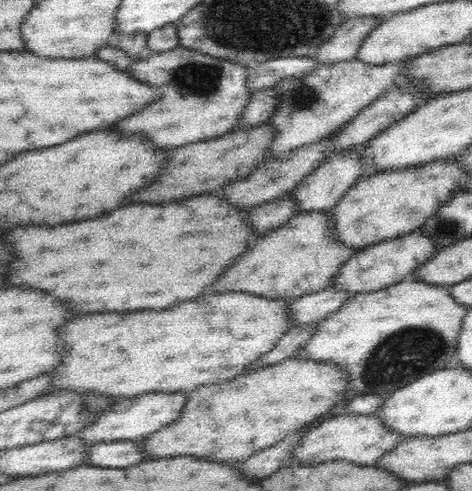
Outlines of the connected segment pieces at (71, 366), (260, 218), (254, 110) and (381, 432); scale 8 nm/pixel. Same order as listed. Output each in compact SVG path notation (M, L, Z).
M226 291L210 293L210 296L202 294L194 300L160 310L84 316L58 330L58 334L62 334L62 344L66 344L66 362L61 362L62 366L48 374L53 376L53 387L48 395L54 392L96 392L103 396L132 398L158 392L188 394L198 387L233 380L243 375L254 360L270 352L280 338L294 328L288 317L290 301Z
M289 193L283 197L253 207L248 216L248 225L252 227L254 233L268 233L284 226L290 218L294 218L300 213L296 199Z
M274 87L265 88L254 92L238 126L234 130L245 129L251 126L258 126L266 123L270 116L274 116L276 112L276 95L274 95Z
M337 412L325 418L320 422L319 426L309 426L308 432L303 435L303 439L300 440L300 444L296 446L296 450L294 450L292 454L294 454L294 458L296 458L294 464L297 464L300 460L304 460L304 464L310 465L322 464L335 460L348 460L360 465L374 465L386 452L394 450L398 444L402 444L407 439L406 436L387 428L378 415L361 415L356 413L342 414Z

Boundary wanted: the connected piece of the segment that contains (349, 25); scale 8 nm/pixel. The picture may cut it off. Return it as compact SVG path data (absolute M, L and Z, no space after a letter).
M351 18L336 28L332 38L324 42L310 56L319 64L328 62L348 62L356 59L360 44L368 38L368 34L380 26L385 18Z

